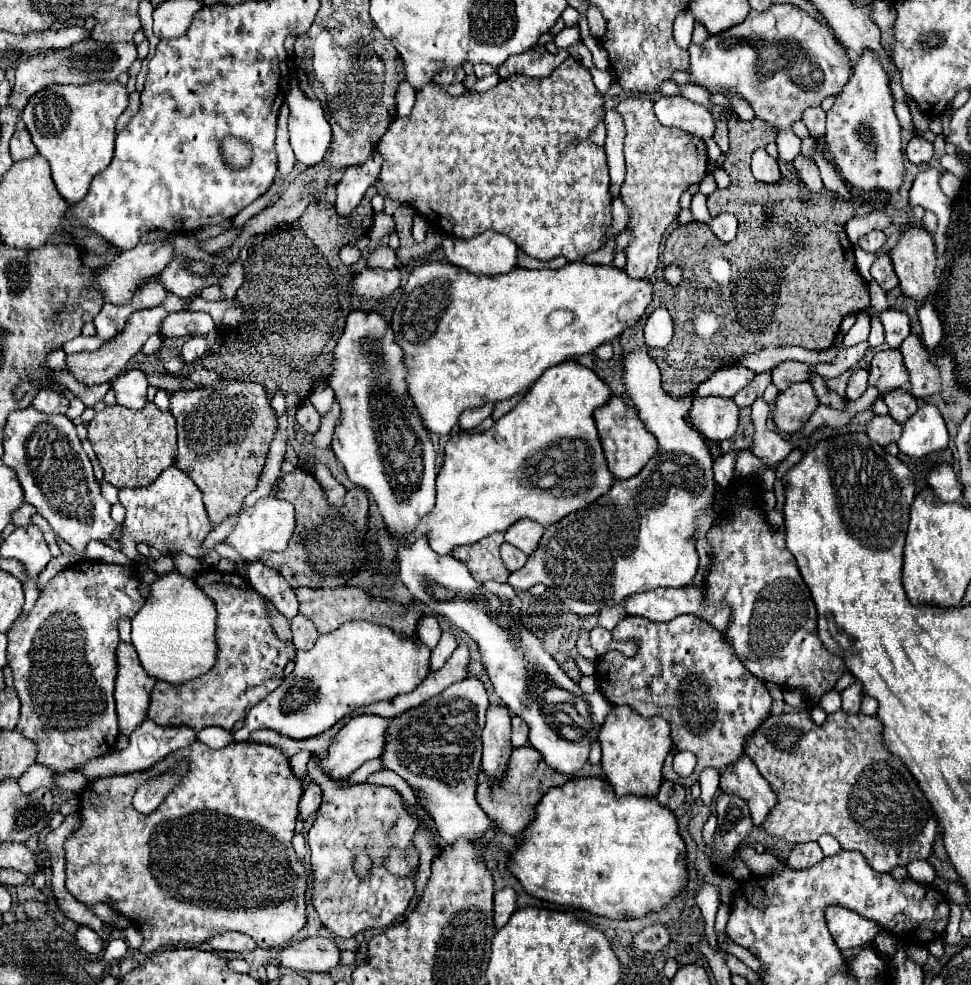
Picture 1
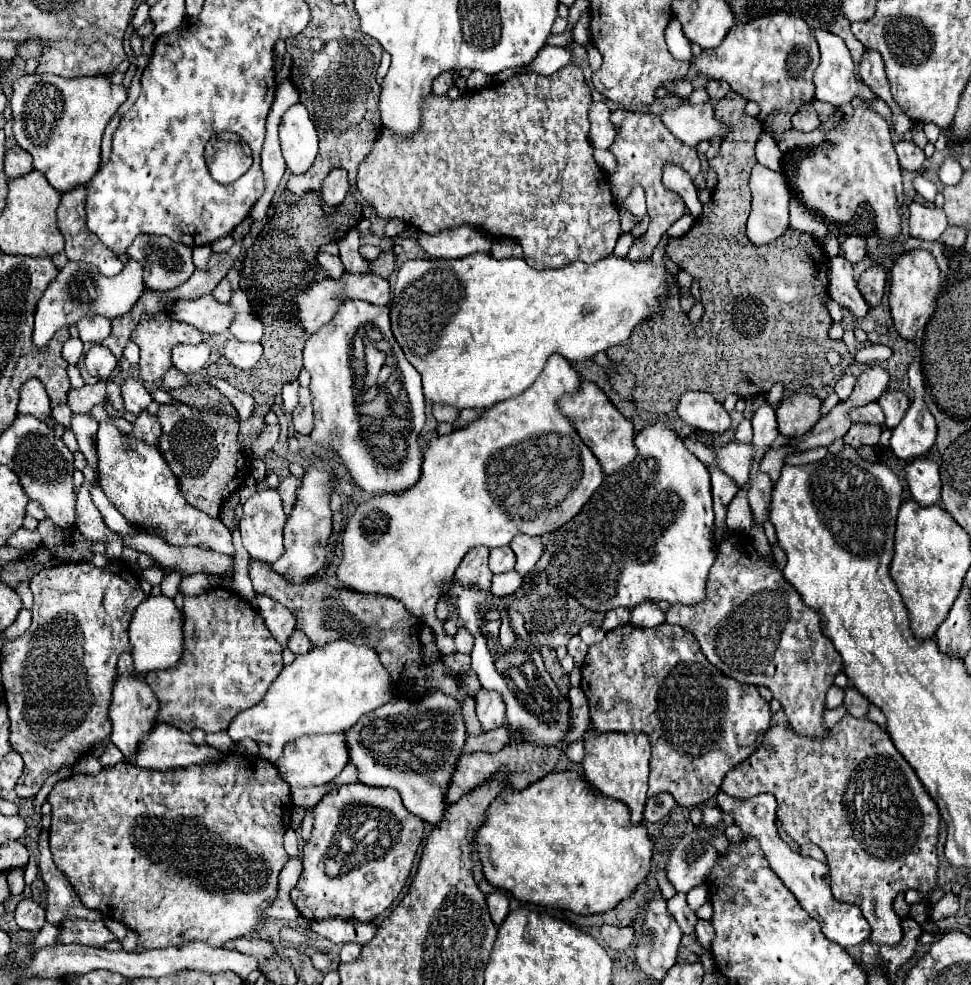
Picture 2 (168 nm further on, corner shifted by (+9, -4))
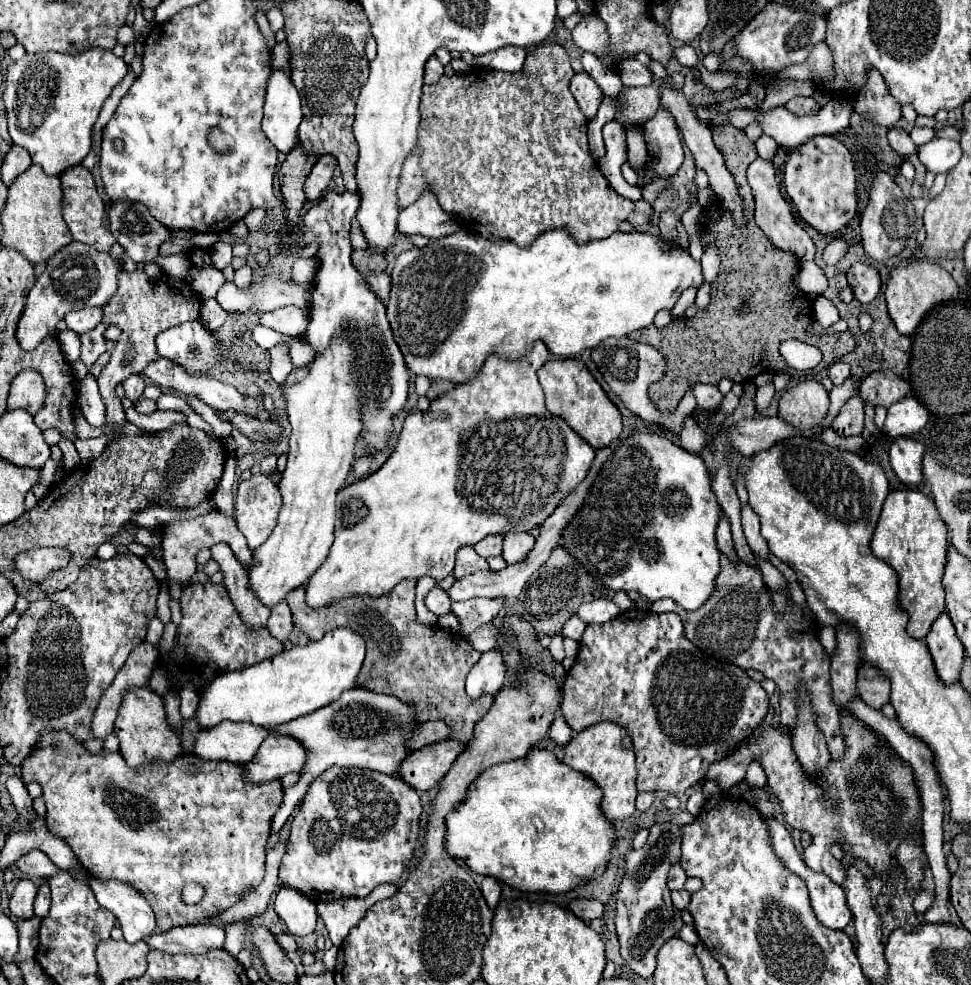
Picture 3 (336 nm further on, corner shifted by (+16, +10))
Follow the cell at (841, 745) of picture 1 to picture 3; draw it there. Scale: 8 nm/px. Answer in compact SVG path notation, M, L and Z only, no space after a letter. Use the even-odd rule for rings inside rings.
M848 710L840 712L840 724L846 744L844 758L830 760L818 776L806 774L800 766L792 748L790 730L766 726L758 738L742 742L724 760L712 764L706 778L718 780L720 788L728 790L746 776L750 762L758 760L768 776L770 792L778 798L784 820L792 828L808 830L812 834L812 846L804 850L804 862L812 870L824 872L838 886L844 886L846 868L832 856L830 848L838 844L852 856L864 860L874 872L886 874L894 868L896 848L902 840L912 836L918 846L922 846L922 802L912 768L898 758L884 736L876 734L864 722L860 724Z

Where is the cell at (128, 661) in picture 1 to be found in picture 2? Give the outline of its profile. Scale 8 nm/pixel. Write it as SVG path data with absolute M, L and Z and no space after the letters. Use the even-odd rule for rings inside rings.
M139 676L117 678L115 688L113 688L113 702L111 702L111 708L109 708L109 718L111 718L111 724L113 724L111 738L113 738L113 744L123 752L123 756L127 760L131 760L135 756L139 744L155 726L157 712L159 712L159 700L151 692L151 688L147 688L143 678L139 678Z

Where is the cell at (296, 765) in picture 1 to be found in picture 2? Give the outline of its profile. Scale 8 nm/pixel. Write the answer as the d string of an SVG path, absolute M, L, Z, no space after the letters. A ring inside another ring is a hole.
M329 784L321 786L313 786L313 788L293 788L291 790L291 800L295 806L301 806L301 808L311 808L319 802L319 798L323 794L327 794L331 791Z

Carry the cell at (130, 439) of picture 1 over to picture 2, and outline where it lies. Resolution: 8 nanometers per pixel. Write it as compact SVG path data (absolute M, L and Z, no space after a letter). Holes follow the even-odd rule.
M147 410L141 412L135 420L135 428L133 432L129 432L129 436L137 438L137 440L143 440L143 442L149 442L149 444L157 444L159 440L159 432L161 432L161 426L159 426L159 420L157 416L149 414Z

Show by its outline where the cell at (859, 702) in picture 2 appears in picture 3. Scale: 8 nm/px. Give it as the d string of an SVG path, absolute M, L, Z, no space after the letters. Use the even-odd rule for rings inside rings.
M860 664L858 668L858 696L872 706L874 710L880 710L884 704L888 704L890 684L884 676L876 672L870 664Z

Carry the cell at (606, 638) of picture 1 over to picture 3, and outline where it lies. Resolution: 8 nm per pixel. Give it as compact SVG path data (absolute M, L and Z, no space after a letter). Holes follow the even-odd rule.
M606 598L592 600L578 608L578 616L584 624L606 624L618 614L620 614L620 608L612 600L606 600Z

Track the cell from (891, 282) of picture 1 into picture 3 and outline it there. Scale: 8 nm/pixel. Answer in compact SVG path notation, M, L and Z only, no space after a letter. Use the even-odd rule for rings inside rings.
M856 262L854 266L848 268L846 276L848 276L848 284L850 284L856 300L860 300L862 304L870 304L878 296L880 274L874 266L864 264L864 262Z

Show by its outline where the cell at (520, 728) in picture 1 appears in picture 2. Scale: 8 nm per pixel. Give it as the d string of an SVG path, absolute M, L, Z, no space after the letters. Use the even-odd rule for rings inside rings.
M497 728L479 736L467 736L463 752L475 752L475 750L487 750L487 752L499 752L503 746L509 744L509 730L507 728Z

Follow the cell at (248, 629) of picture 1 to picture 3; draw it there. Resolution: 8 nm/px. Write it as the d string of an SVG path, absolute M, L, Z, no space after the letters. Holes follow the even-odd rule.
M206 582L184 586L180 596L180 608L182 622L176 630L174 646L170 650L160 650L158 660L158 668L164 668L168 672L172 687L180 689L187 682L191 682L196 690L203 690L207 686L203 682L210 684L216 676L224 672L244 670L282 652L282 642L272 638L268 628L254 630L240 620L240 614L236 614L236 608L232 606L224 584Z

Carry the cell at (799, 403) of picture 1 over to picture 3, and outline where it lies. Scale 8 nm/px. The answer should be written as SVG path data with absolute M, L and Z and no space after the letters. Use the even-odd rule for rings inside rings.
M804 380L792 388L786 388L778 402L778 416L796 428L804 430L804 436L818 438L820 420L828 412L828 392L816 380Z

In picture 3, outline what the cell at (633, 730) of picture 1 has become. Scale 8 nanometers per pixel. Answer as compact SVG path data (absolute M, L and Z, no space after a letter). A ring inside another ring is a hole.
M600 722L594 724L582 732L576 732L572 740L566 746L566 756L564 764L570 768L586 774L592 778L604 792L602 798L602 810L606 818L616 820L626 820L634 814L634 802L636 802L636 758L632 750L632 738L628 738L628 732L624 732L622 726L612 724L612 722Z

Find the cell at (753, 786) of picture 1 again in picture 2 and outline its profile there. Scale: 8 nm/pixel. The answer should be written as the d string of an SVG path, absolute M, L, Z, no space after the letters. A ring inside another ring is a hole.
M719 792L717 794L717 806L723 810L723 812L729 812L735 816L735 824L743 830L745 838L755 838L759 844L761 844L761 850L765 854L765 858L769 860L771 868L775 870L775 874L781 878L781 882L795 894L795 898L801 902L801 906L809 912L811 918L815 918L819 924L821 924L821 930L823 934L843 946L843 948L849 948L849 946L855 946L855 944L861 944L869 938L871 934L871 928L865 920L865 916L861 914L861 908L855 908L855 904L845 904L845 902L839 902L835 900L835 896L831 894L831 888L829 888L829 878L827 878L827 866L813 860L813 858L807 858L807 856L801 856L797 850L793 850L787 842L781 840L779 832L777 832L777 802L771 794L757 794L749 800L737 800L725 792Z

